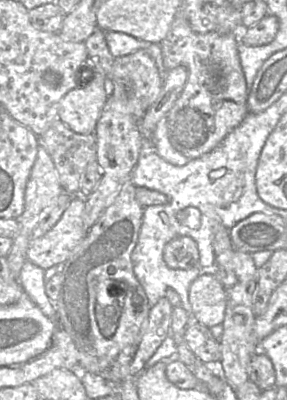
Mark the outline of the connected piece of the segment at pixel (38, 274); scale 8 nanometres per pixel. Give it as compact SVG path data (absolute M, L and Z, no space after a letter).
M26 260L18 274L19 283L23 291L37 305L41 312L49 319L57 322L57 310L45 292L44 271L32 262Z

